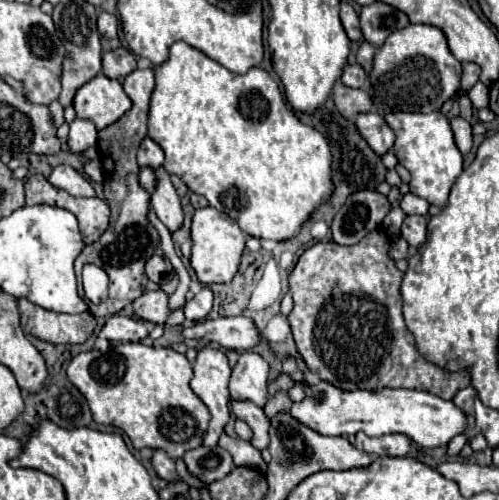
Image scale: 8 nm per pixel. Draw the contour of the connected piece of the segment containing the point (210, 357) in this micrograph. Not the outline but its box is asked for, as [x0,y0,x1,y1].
[191,347,229,447]

